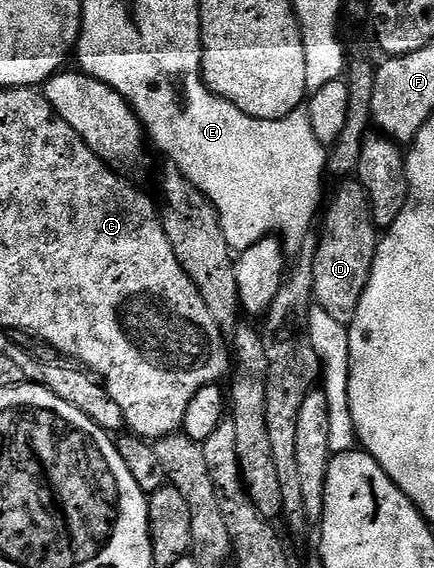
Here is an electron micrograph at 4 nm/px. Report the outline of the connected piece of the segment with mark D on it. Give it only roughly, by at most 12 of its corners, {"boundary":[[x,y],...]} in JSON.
{"boundary":[[356,179],[323,212],[313,300],[353,323],[379,229]]}

